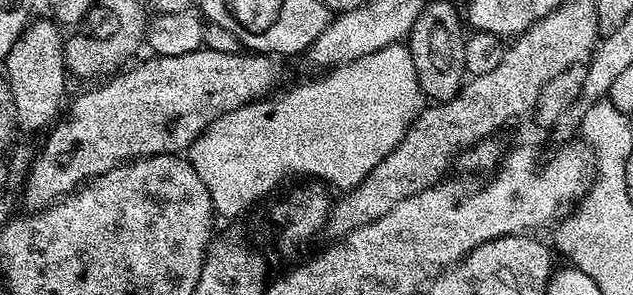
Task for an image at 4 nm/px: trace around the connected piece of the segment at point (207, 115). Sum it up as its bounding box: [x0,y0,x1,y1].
[21,46,283,210]

